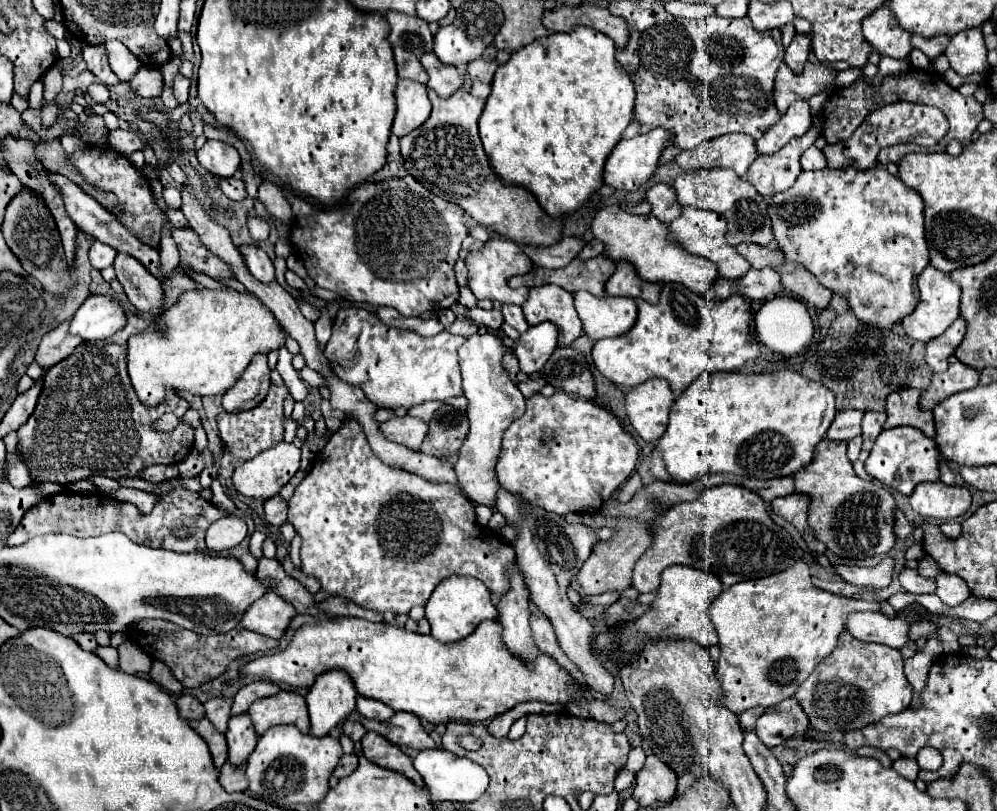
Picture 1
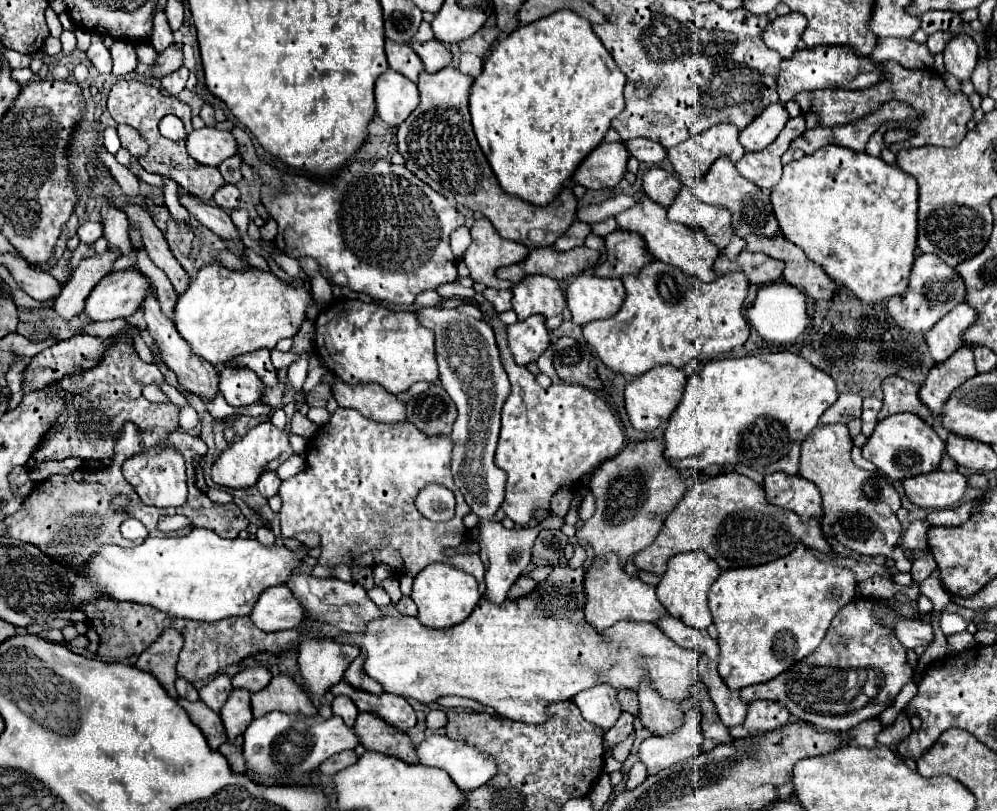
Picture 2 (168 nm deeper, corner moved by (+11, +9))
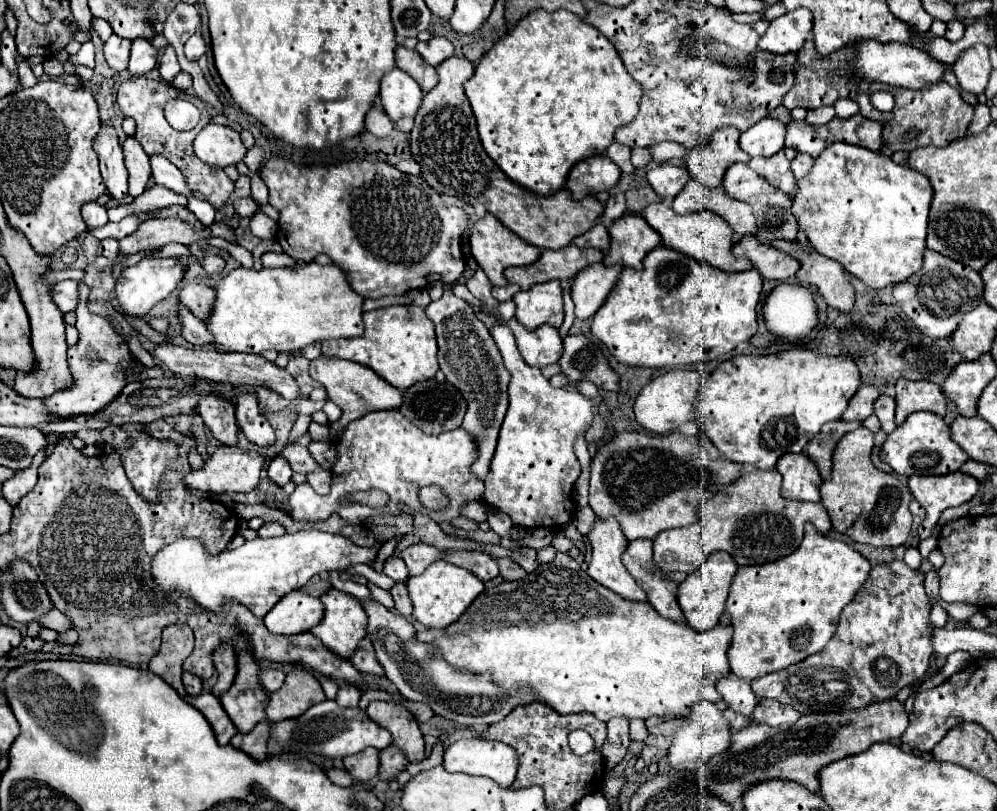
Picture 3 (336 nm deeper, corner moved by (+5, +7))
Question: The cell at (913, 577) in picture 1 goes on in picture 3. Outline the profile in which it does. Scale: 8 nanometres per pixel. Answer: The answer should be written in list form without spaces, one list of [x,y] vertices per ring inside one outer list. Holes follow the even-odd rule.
[[[857,428],[847,432],[835,446],[831,458],[831,474],[823,480],[821,486],[821,504],[827,508],[833,528],[839,534],[845,534],[861,544],[871,546],[903,546],[911,530],[911,512],[909,512],[909,488],[895,476],[877,470],[871,464],[873,450],[873,432],[867,428]]]

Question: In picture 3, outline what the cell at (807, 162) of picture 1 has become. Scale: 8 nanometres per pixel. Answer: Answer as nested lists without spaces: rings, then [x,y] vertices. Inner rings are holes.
[[[799,154],[799,156],[791,162],[791,168],[793,168],[793,172],[795,172],[795,178],[805,176],[805,174],[809,172],[811,164],[813,164],[813,158],[811,158],[809,154]]]

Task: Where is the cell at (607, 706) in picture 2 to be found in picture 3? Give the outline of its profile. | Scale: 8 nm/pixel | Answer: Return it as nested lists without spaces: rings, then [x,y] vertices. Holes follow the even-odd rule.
[[[611,718],[607,722],[607,740],[603,744],[603,756],[607,770],[615,768],[627,754],[629,748],[629,720],[627,718]]]

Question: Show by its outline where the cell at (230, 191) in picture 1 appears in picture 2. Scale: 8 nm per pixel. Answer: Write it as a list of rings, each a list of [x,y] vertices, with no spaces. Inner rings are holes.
[[[227,184],[227,186],[223,186],[223,188],[217,190],[217,194],[215,194],[213,200],[223,210],[235,210],[239,206],[239,190],[237,190],[237,186]]]

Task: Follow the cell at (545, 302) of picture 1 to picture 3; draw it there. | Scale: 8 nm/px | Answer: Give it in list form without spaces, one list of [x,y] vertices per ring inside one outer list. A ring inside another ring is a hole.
[[[559,280],[533,284],[529,290],[515,294],[515,318],[527,326],[537,328],[539,324],[551,324],[559,328],[563,324],[563,298]]]

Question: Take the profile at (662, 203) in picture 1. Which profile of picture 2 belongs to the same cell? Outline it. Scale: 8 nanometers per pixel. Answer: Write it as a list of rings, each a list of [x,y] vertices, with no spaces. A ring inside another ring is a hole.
[[[653,166],[643,174],[643,190],[651,200],[669,208],[681,190],[681,182],[675,174],[667,172],[659,166]]]

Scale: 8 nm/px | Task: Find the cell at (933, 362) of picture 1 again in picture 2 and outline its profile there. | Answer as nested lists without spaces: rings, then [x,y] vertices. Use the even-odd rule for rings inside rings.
[[[967,304],[955,306],[949,314],[945,314],[927,334],[925,340],[929,344],[931,356],[935,362],[947,360],[955,350],[965,346],[963,334],[977,320],[977,312]]]

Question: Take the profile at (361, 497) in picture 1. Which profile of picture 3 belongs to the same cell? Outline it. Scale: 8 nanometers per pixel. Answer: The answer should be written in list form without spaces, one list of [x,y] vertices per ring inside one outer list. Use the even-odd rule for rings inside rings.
[[[399,410],[395,412],[373,412],[363,418],[357,418],[347,424],[345,432],[333,442],[335,444],[335,462],[331,468],[331,490],[329,494],[321,496],[313,490],[311,484],[303,482],[297,484],[295,492],[289,498],[289,516],[293,520],[305,522],[321,522],[327,520],[333,512],[339,512],[343,520],[349,524],[365,524],[369,518],[375,516],[399,516],[405,514],[413,518],[411,512],[401,510],[401,504],[409,506],[413,512],[431,514],[431,520],[437,524],[447,522],[451,524],[453,518],[461,516],[461,508],[469,502],[479,502],[483,496],[483,482],[471,476],[469,466],[473,464],[477,452],[475,442],[471,436],[463,432],[463,428],[443,432],[439,436],[427,436],[415,424],[411,424]],[[439,484],[445,494],[449,496],[451,504],[443,512],[429,512],[425,510],[419,500],[417,492],[423,486]],[[359,490],[383,490],[389,494],[389,504],[385,508],[367,508],[363,504],[339,504],[345,494],[359,492]]]

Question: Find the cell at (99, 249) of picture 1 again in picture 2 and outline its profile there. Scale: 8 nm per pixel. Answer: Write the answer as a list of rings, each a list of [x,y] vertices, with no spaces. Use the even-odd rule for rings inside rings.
[[[85,222],[85,224],[79,226],[77,234],[79,234],[81,242],[91,244],[91,242],[95,242],[95,240],[103,234],[103,230],[101,230],[101,222]]]

